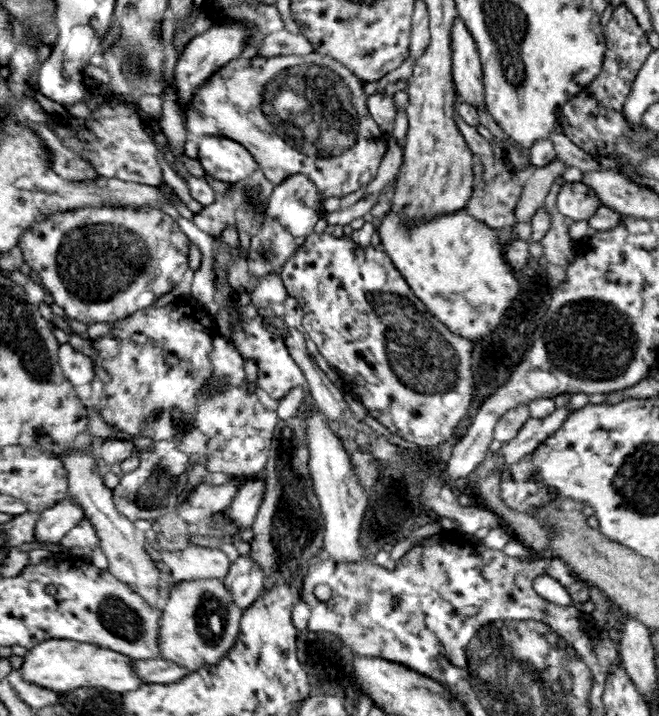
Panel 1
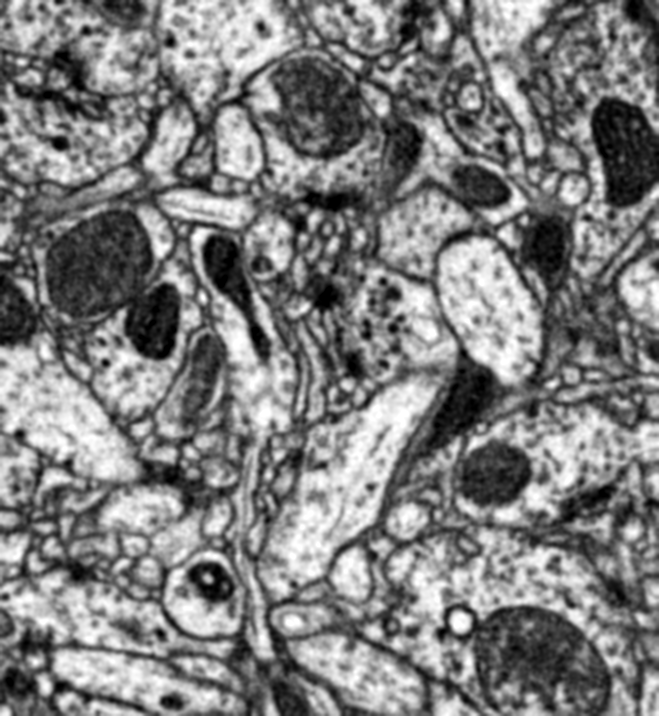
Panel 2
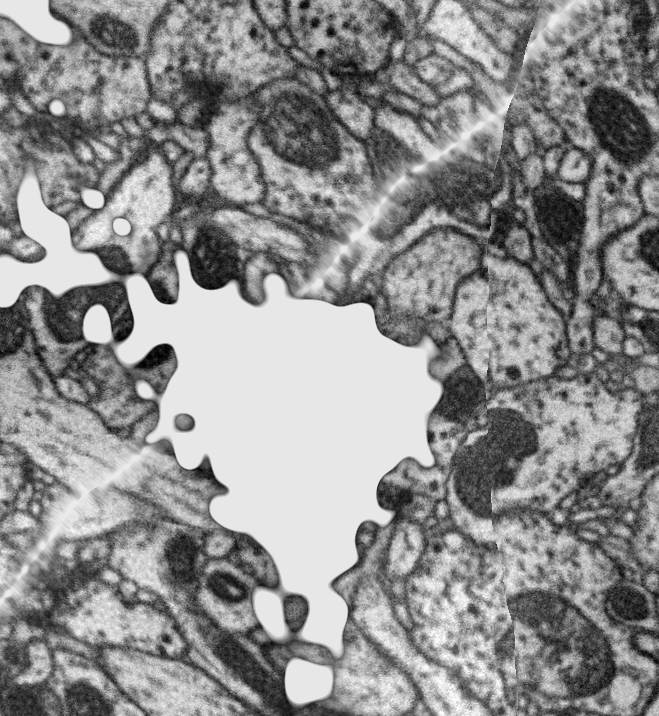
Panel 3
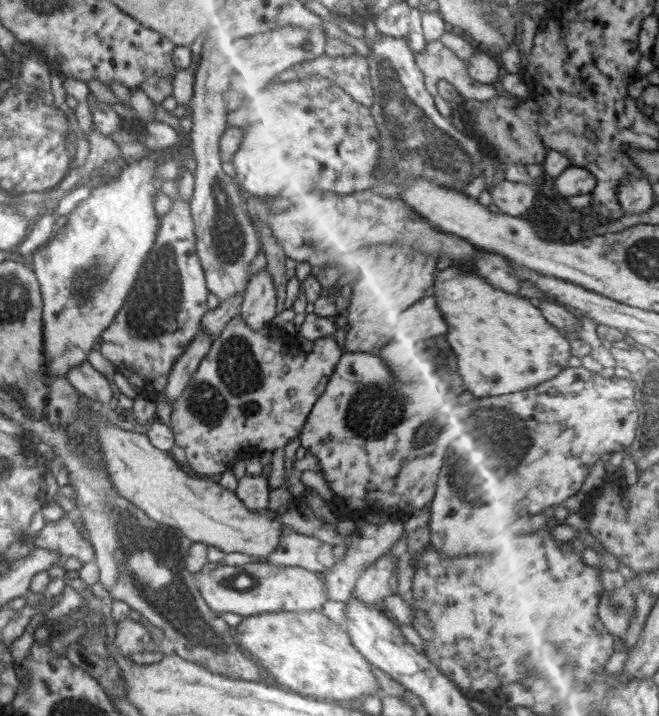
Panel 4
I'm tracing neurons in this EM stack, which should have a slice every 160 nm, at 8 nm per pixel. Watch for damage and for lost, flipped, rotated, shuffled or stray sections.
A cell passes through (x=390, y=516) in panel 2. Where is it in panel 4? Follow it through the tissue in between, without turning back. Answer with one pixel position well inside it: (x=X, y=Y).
(x=380, y=579)

